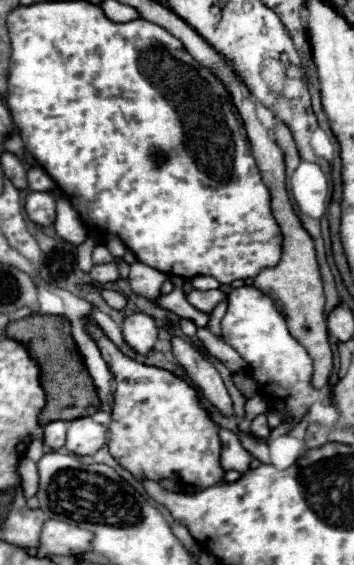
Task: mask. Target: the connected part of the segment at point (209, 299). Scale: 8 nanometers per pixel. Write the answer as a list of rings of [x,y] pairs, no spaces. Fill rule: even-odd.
[[[193,290],[187,300],[191,302],[193,308],[197,308],[199,312],[211,312],[221,300],[225,298],[225,294],[221,290],[207,290],[207,292],[201,292],[201,290]]]

